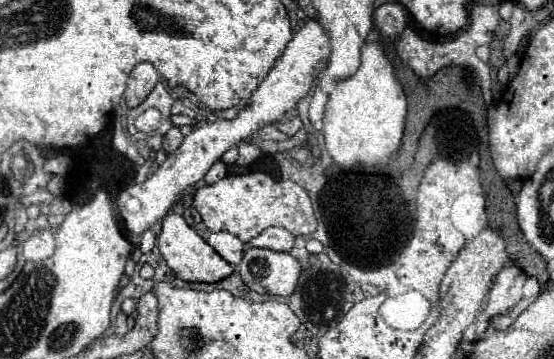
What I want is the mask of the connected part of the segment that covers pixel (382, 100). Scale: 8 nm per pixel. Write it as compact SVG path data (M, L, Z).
M376 44L362 46L362 64L354 76L344 82L336 82L334 90L328 100L326 118L324 118L324 138L326 150L338 166L376 166L386 164L394 152L398 152L404 134L404 120L406 120L406 96L402 84L394 76L394 68L384 56L384 52Z

